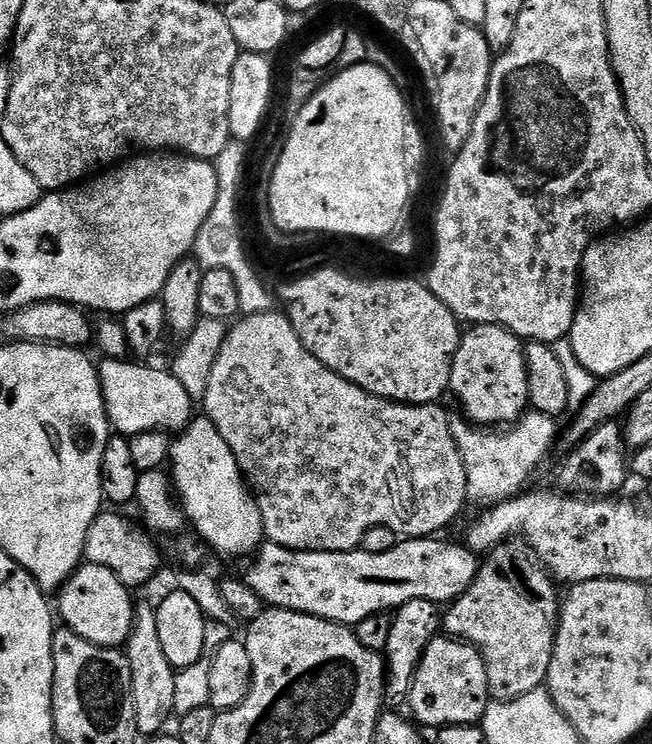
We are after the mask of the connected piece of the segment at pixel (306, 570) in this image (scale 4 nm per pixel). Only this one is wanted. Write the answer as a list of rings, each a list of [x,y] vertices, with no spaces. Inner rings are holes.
[[[408,538],[385,552],[350,552],[330,551],[294,551],[280,544],[265,543],[257,553],[250,575],[245,575],[245,582],[260,601],[269,607],[290,609],[294,612],[308,613],[311,616],[332,620],[336,624],[357,626],[363,620],[384,612],[387,608],[397,610],[414,599],[426,599],[435,602],[451,602],[468,589],[470,571],[468,564],[475,565],[477,553],[460,544],[447,544],[444,538]]]

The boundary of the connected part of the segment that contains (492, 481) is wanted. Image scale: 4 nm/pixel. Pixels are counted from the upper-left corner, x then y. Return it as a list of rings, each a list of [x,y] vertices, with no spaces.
[[[529,411],[520,417],[515,424],[503,430],[488,430],[485,436],[476,440],[476,445],[470,452],[468,466],[468,495],[473,501],[484,500],[507,488],[512,492],[519,491],[526,480],[532,476],[532,471],[543,462],[556,440],[557,422],[551,415]]]

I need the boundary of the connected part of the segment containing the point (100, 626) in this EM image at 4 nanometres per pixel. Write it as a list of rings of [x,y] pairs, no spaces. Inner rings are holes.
[[[85,563],[77,568],[64,585],[58,604],[58,616],[65,625],[84,640],[103,648],[120,648],[127,645],[138,623],[138,611],[132,605],[133,589],[120,576],[101,564]]]

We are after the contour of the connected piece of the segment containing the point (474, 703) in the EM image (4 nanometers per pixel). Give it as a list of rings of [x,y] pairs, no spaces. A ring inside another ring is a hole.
[[[440,634],[429,642],[421,656],[413,680],[410,703],[428,724],[476,724],[483,721],[490,707],[492,687],[494,681],[484,653],[475,644]]]

